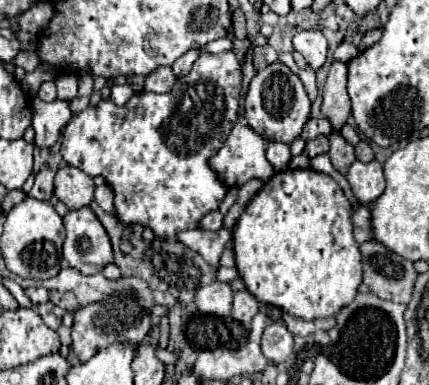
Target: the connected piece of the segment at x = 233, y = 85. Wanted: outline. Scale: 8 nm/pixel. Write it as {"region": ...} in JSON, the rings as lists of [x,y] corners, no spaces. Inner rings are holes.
{"region":[[[232,52],[200,54],[190,74],[178,78],[168,94],[140,92],[124,106],[116,106],[112,100],[102,100],[96,108],[88,106],[78,116],[72,116],[62,134],[62,158],[90,176],[104,176],[114,190],[114,208],[120,222],[138,222],[152,228],[158,238],[174,242],[176,232],[198,228],[200,218],[206,212],[218,210],[226,196],[226,188],[208,166],[208,158],[220,150],[220,144],[224,144],[238,118],[240,88],[242,70]]]}

